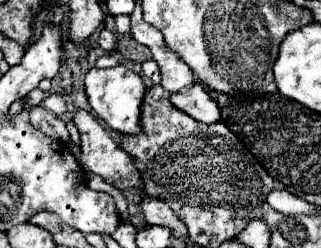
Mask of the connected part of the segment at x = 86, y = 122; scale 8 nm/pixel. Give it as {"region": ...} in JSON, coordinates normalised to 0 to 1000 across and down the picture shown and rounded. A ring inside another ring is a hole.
{"region":[[[243,435],[231,452],[224,492],[237,500],[237,516],[249,532],[249,565],[255,565],[255,581],[249,581],[249,605],[255,605],[249,653],[255,653],[262,694],[305,702],[330,734],[343,734],[349,750],[374,758],[386,774],[386,790],[399,798],[399,847],[411,863],[411,903],[424,911],[424,927],[442,927],[442,911],[455,911],[455,887],[449,887],[449,871],[442,871],[442,855],[430,839],[430,815],[436,815],[436,790],[430,790],[436,782],[436,694],[424,685],[411,637],[349,565],[349,548],[318,516],[318,500],[280,452]]]}

